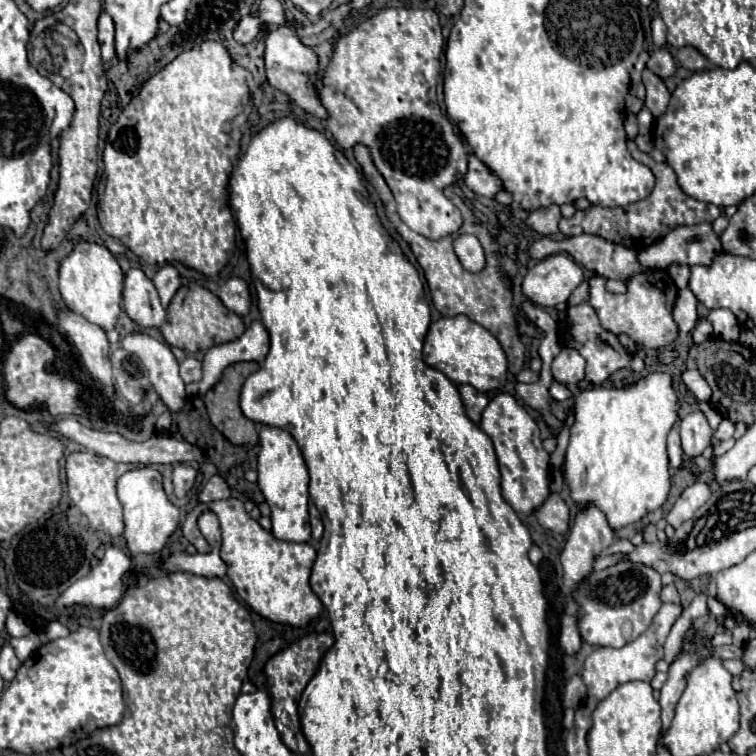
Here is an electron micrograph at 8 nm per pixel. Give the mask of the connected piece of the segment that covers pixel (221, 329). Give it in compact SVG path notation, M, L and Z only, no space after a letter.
M192 283L176 291L166 309L166 323L160 327L160 331L168 345L180 347L188 353L196 353L200 349L210 349L214 345L238 339L244 333L244 323L234 311L228 311L224 303L220 303L220 299L214 297L214 293L210 293L202 285Z

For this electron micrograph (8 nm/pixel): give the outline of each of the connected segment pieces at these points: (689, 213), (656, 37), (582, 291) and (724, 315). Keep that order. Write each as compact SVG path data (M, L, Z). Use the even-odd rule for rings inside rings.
M632 141L632 155L642 161L656 177L656 185L652 189L652 193L636 203L630 203L628 207L616 207L616 209L604 209L598 205L592 205L586 211L576 211L574 217L570 219L560 219L560 231L566 237L574 237L574 235L582 235L582 233L592 233L598 235L610 243L618 243L624 245L628 249L640 251L656 241L660 241L662 237L666 237L674 227L678 225L696 225L696 223L712 223L718 215L720 209L712 203L702 203L696 201L688 195L684 195L676 183L676 173L672 171L672 167L668 167L668 163L656 163L650 155L642 153L636 149L634 141Z
M654 17L650 27L652 27L652 41L654 41L654 45L658 45L658 47L666 45L666 27L664 27L664 21L660 17Z
M584 281L576 291L572 291L572 295L568 299L568 305L580 305L580 303L586 301L586 297L588 297L588 283Z
M714 309L706 315L706 319L712 323L714 327L714 335L724 339L724 341L738 341L740 335L740 325L736 321L736 317L732 315L732 311L724 311L724 309Z

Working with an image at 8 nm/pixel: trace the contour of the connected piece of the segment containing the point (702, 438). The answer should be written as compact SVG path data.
M700 411L686 415L680 423L680 437L682 437L682 451L686 457L698 457L710 445L712 429L706 417Z

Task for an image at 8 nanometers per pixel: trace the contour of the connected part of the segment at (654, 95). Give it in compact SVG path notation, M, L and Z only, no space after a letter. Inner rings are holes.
M650 69L642 71L642 83L646 87L646 101L644 101L644 105L652 111L654 117L660 117L666 111L666 107L668 107L670 91L666 89L664 81L658 75L654 75Z

